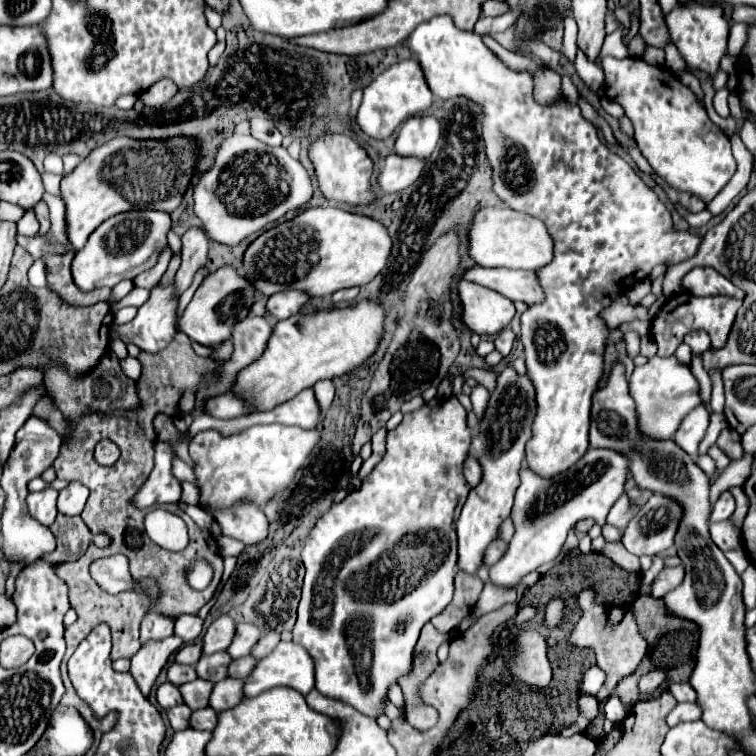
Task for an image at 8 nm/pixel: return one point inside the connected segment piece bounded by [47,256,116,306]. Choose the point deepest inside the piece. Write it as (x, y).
(59, 269)

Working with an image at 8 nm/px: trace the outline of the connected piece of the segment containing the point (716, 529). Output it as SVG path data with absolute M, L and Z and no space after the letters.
M729 520L711 524L711 538L713 538L713 542L715 542L723 552L733 550L733 548L741 548L741 546L743 546L743 544L741 544L739 532L731 526Z

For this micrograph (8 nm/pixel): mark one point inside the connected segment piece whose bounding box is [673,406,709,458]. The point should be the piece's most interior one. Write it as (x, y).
(691, 432)

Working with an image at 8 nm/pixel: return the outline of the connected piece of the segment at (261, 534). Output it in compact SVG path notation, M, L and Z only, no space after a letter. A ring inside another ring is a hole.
M247 502L235 504L225 512L217 512L215 520L223 530L223 536L235 538L245 546L261 544L261 540L265 540L269 532L269 522L263 510Z

